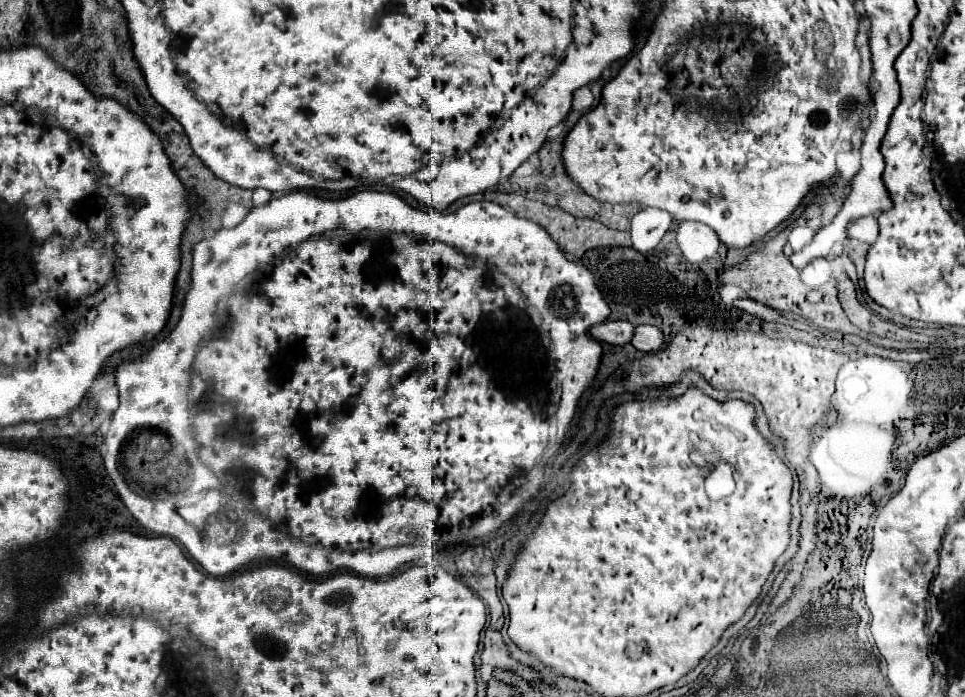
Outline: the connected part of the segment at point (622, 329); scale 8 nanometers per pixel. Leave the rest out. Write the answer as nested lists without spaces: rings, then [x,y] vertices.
[[[607,321],[601,325],[595,325],[591,329],[591,335],[599,341],[607,341],[611,345],[627,345],[633,339],[633,329],[635,325],[631,325],[629,321]]]

